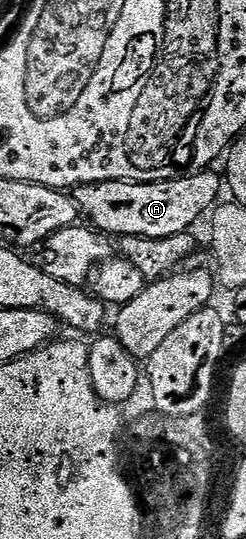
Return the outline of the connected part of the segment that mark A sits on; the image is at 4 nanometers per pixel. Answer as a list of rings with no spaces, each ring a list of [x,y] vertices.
[[[203,172],[169,178],[167,182],[97,182],[77,187],[73,196],[79,211],[90,217],[89,225],[103,234],[167,238],[187,233],[190,225],[219,201],[221,190],[224,190],[223,179],[214,172]]]

